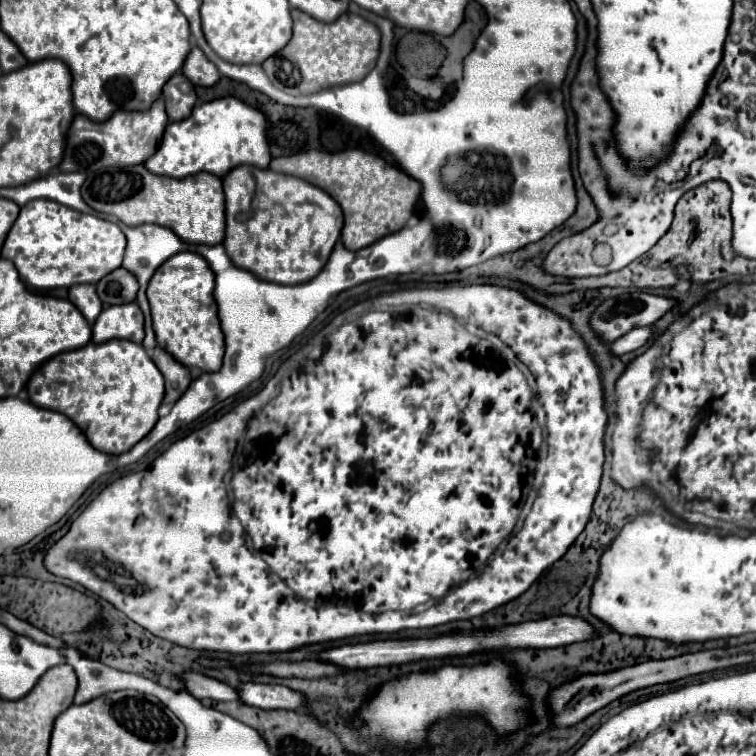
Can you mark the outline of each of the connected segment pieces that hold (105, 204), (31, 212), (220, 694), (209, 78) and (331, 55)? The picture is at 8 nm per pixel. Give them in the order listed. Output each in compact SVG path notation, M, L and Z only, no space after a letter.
M143 165L109 167L87 175L81 195L91 209L115 215L125 225L165 225L187 243L215 245L221 243L225 235L225 201L221 179L205 171L185 179L173 179L155 175Z
M35 199L21 207L3 243L1 257L15 263L25 283L37 289L57 289L75 283L97 283L115 267L121 267L123 251L125 235L115 223L49 199Z
M185 673L185 685L191 695L197 699L211 699L211 701L241 701L239 691L219 679L201 675L201 673Z
M199 47L191 49L185 63L183 63L183 75L187 75L195 85L201 87L211 87L217 83L219 79L219 71L217 67L203 55L203 51Z
M291 9L291 17L293 37L261 65L277 89L289 95L309 95L339 83L355 83L375 67L381 35L371 21L349 11L331 23L319 23L299 9Z

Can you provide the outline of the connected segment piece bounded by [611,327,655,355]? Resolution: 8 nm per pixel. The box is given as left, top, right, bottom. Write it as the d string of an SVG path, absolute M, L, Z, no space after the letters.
M635 327L631 333L623 335L619 341L611 343L611 351L615 351L615 355L619 353L629 353L635 351L643 345L647 345L647 341L651 341L655 337L655 329L653 327Z

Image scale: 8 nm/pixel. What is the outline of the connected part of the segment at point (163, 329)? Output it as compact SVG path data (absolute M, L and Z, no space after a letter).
M181 251L169 257L151 277L147 299L151 305L153 329L157 345L177 357L185 367L199 367L201 371L217 371L225 353L225 335L213 297L215 273L207 261L193 251Z

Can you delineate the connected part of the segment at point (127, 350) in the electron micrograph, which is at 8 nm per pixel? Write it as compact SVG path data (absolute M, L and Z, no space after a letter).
M111 339L107 343L89 343L81 349L51 357L31 375L27 393L31 403L67 415L87 435L95 449L109 455L121 455L155 427L159 419L157 409L163 401L163 375L141 345L125 339Z

